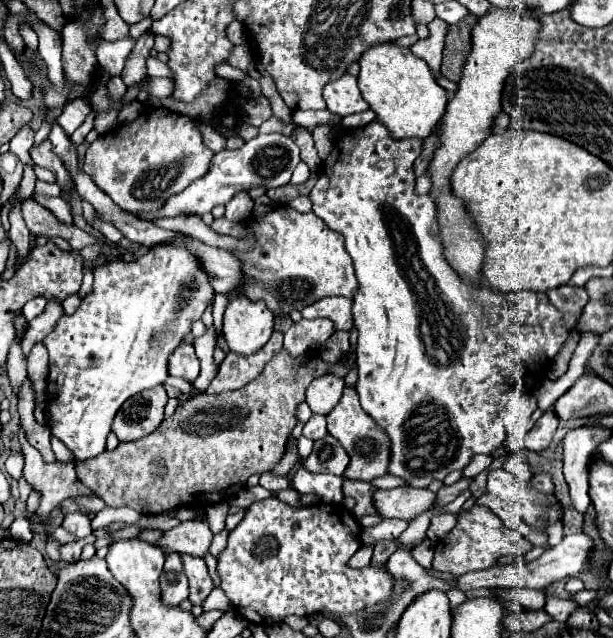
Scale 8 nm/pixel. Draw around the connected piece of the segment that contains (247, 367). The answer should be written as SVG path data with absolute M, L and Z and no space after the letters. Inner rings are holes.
M273 332L273 336L269 338L269 342L255 354L251 356L237 356L235 352L227 352L225 360L221 362L219 374L211 380L207 392L209 394L219 394L225 390L239 390L245 384L249 384L251 380L255 380L267 360L271 360L271 356L275 352L279 352L283 348L283 334L281 332Z

